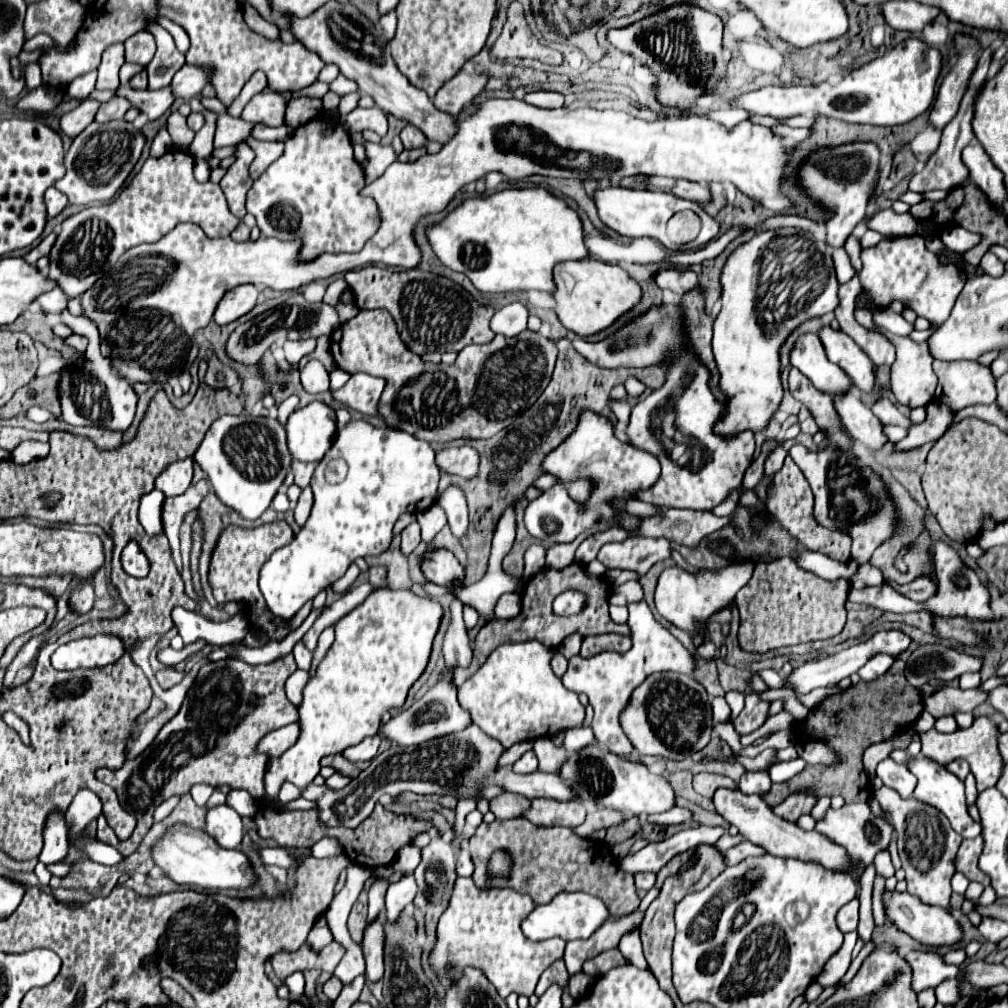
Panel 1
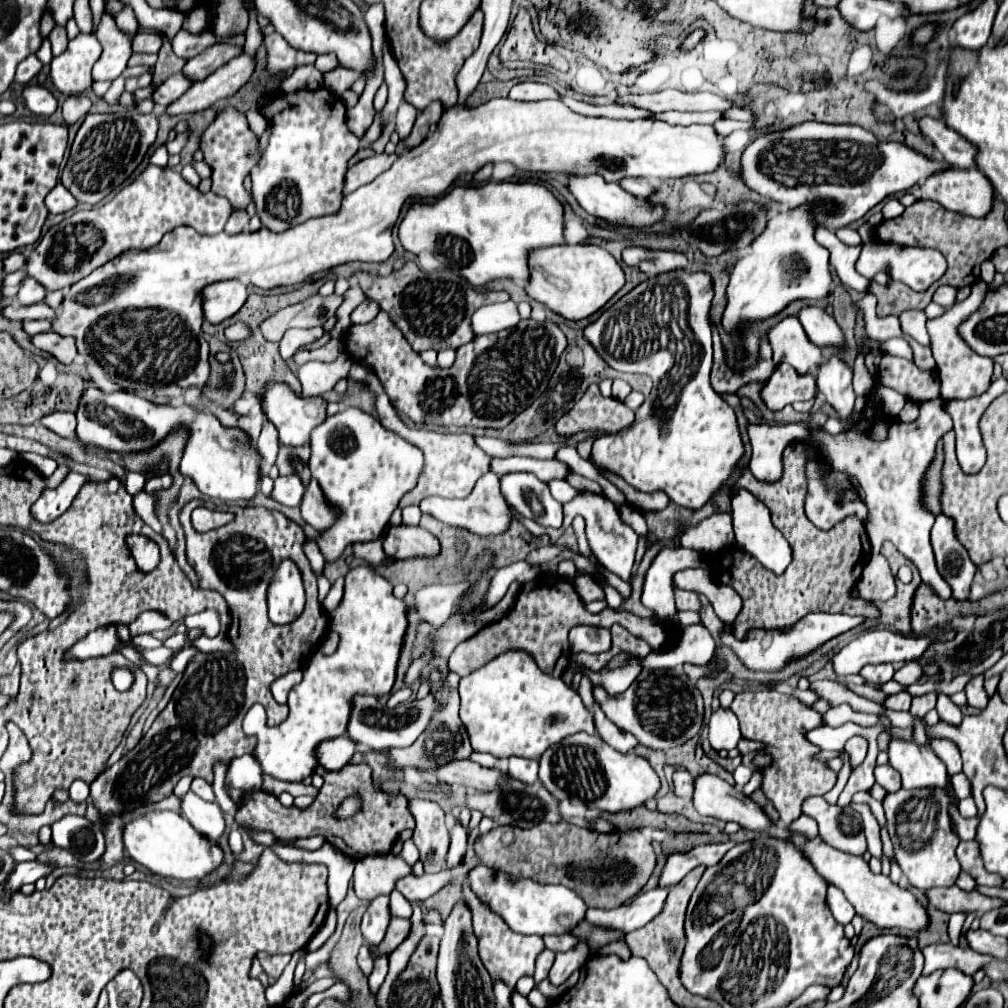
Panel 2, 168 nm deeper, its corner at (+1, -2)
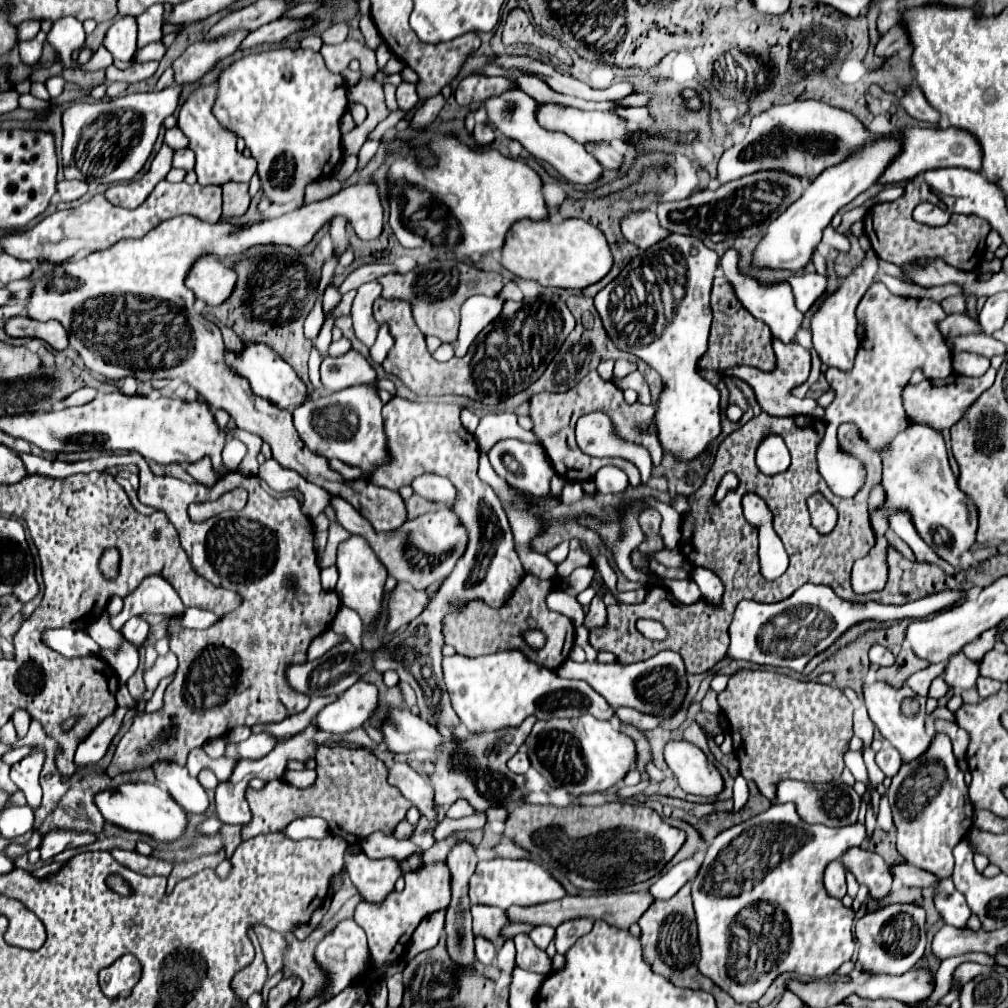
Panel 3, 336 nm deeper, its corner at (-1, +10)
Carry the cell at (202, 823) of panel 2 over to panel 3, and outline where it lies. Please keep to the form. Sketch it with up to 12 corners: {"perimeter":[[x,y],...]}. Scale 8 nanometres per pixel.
{"perimeter":[[175,763],[153,765],[157,781],[189,813],[209,809],[207,791]]}

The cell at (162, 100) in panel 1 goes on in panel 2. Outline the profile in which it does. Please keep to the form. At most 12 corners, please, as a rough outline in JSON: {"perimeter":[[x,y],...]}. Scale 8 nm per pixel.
{"perimeter":[[175,73],[153,93],[157,107],[179,99],[193,81]]}

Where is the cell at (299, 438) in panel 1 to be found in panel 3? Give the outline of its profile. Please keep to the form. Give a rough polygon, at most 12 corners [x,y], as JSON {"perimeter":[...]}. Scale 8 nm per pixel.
{"perimeter":[[263,343],[245,345],[231,367],[255,395],[293,411],[307,387]]}

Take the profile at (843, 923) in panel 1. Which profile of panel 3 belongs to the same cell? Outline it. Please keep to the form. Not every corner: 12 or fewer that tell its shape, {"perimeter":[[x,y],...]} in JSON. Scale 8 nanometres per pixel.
{"perimeter":[[839,861],[825,869],[825,889],[831,897],[847,895],[845,869]]}

